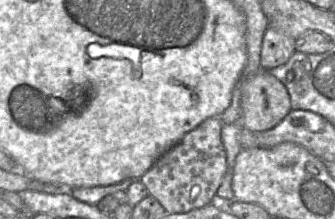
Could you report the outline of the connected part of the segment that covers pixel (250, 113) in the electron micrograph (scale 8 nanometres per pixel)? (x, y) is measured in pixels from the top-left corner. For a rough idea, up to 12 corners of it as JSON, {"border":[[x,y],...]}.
{"border":[[267,70],[242,85],[240,123],[269,130],[290,111],[285,85]]}

